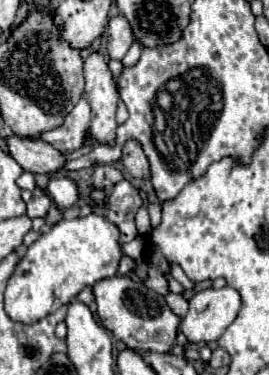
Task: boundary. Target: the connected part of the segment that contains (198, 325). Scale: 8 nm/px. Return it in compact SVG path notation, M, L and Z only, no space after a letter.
M232 287L204 289L192 295L180 331L190 343L218 341L240 311L240 295Z

